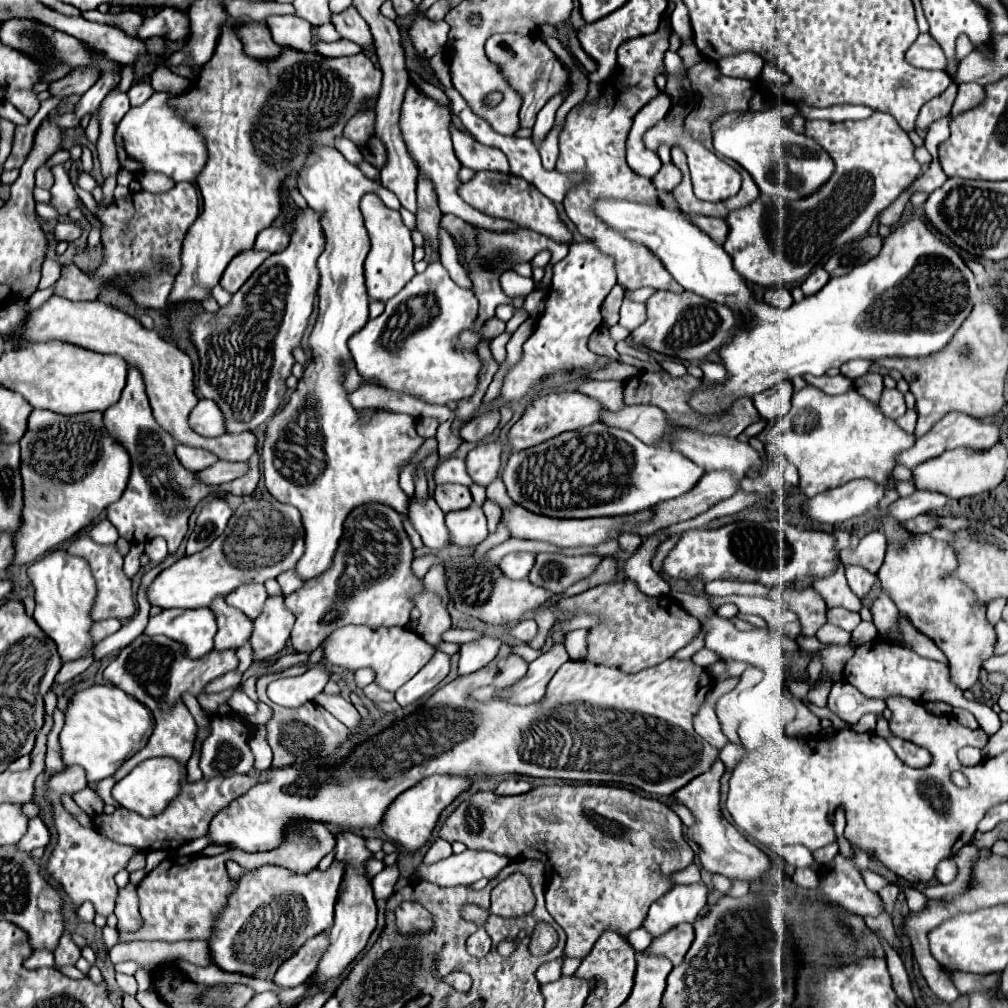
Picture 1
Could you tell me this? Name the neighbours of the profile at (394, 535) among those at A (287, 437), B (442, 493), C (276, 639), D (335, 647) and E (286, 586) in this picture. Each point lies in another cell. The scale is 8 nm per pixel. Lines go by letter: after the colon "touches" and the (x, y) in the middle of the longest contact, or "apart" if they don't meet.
A: touches (343, 531)
B: apart
C: touches (293, 613)
D: touches (360, 624)
E: touches (295, 590)

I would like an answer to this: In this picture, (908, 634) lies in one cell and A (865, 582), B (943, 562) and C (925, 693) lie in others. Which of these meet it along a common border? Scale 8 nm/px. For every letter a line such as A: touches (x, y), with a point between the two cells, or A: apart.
A: apart
B: touches (925, 635)
C: touches (928, 657)

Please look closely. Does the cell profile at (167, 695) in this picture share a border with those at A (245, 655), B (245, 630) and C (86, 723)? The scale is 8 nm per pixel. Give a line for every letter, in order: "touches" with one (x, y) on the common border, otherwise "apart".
A: touches (238, 659)
B: touches (224, 650)
C: touches (129, 694)

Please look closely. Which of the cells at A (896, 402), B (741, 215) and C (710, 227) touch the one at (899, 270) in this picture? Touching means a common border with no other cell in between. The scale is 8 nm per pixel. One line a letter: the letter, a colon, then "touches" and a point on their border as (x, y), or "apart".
A: apart
B: touches (732, 264)
C: touches (702, 230)

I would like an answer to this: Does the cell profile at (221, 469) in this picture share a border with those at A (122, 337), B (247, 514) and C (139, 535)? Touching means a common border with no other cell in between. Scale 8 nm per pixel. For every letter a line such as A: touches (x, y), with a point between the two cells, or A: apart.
A: touches (231, 461)
B: apart
C: touches (220, 484)

